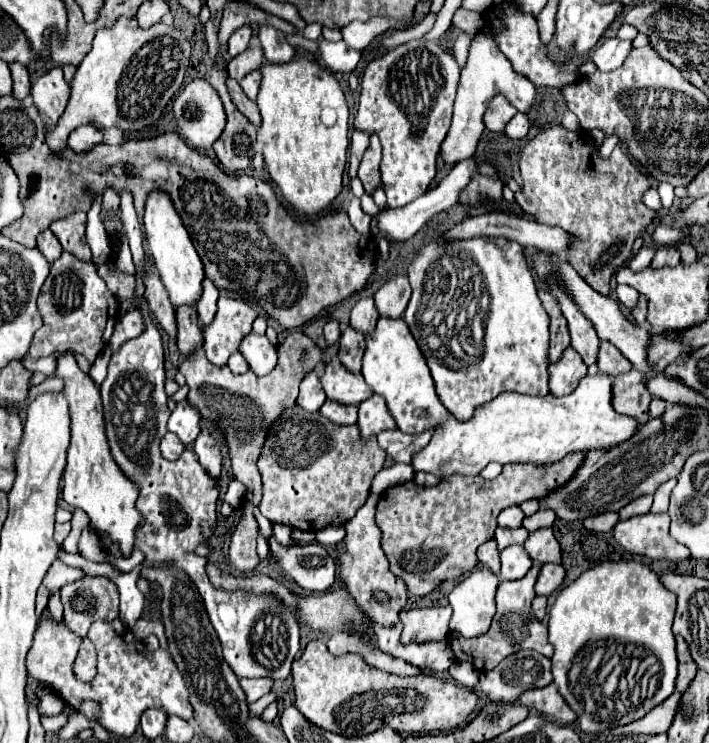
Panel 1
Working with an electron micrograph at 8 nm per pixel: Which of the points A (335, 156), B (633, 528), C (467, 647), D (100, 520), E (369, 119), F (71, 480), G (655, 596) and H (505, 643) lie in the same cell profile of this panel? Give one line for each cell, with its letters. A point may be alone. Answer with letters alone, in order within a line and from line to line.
A
B
C H
D F
E
G

